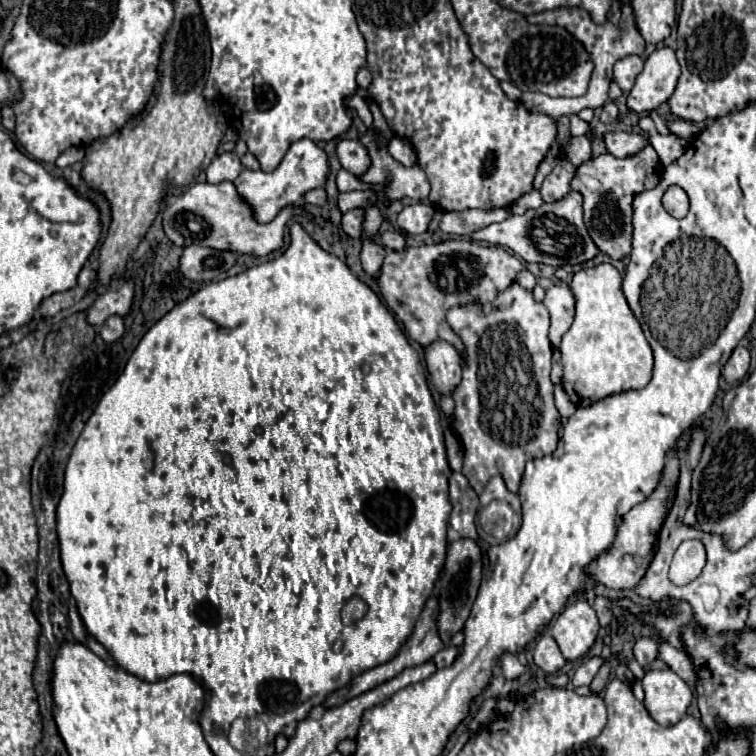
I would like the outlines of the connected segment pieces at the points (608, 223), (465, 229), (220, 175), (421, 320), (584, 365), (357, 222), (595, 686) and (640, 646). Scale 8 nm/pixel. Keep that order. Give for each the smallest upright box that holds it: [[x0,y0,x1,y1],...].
[[571,146,663,260],[439,208,509,236],[207,152,241,184],[377,238,523,348],[559,264,653,406],[341,208,363,238],[591,660,611,694],[633,638,659,666]]

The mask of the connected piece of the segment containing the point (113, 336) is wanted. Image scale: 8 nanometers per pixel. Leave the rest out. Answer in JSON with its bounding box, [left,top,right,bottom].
[101,316,125,342]

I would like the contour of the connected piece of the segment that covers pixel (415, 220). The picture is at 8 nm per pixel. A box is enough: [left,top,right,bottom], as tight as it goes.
[397,202,435,234]

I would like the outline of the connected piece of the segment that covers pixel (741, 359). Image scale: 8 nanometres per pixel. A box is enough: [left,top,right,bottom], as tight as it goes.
[723,346,749,384]

